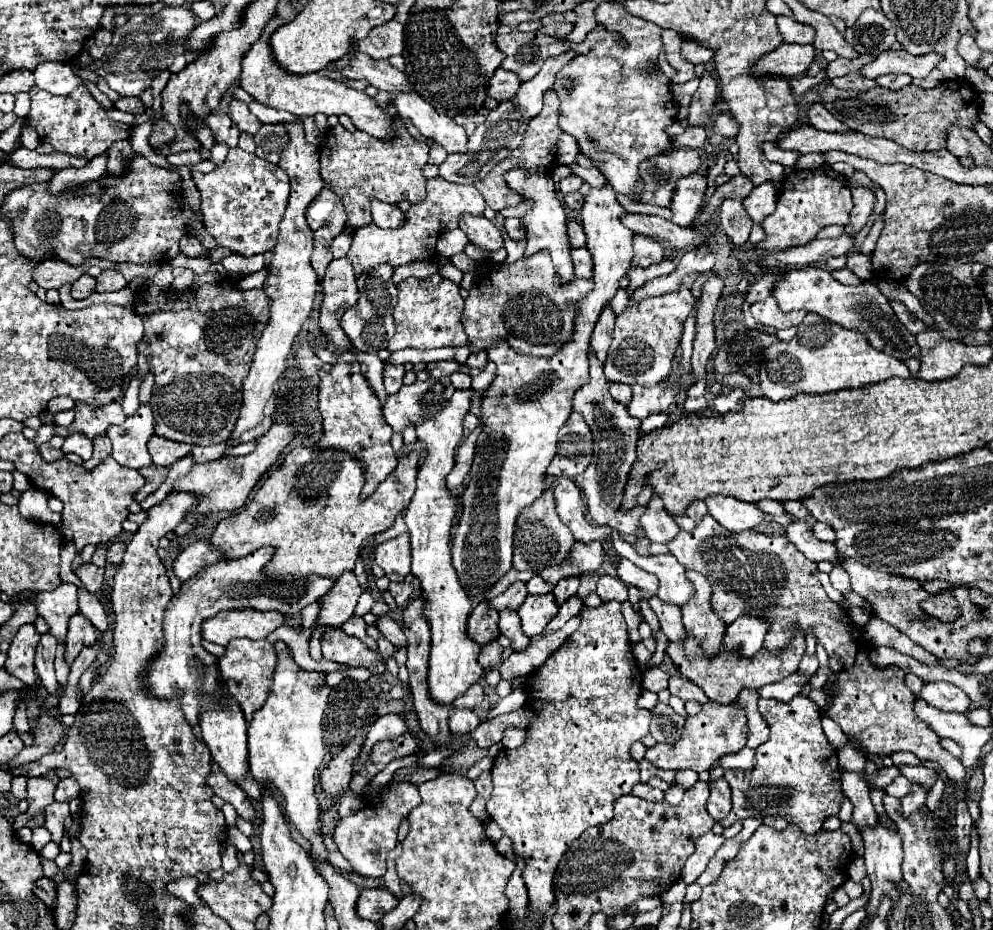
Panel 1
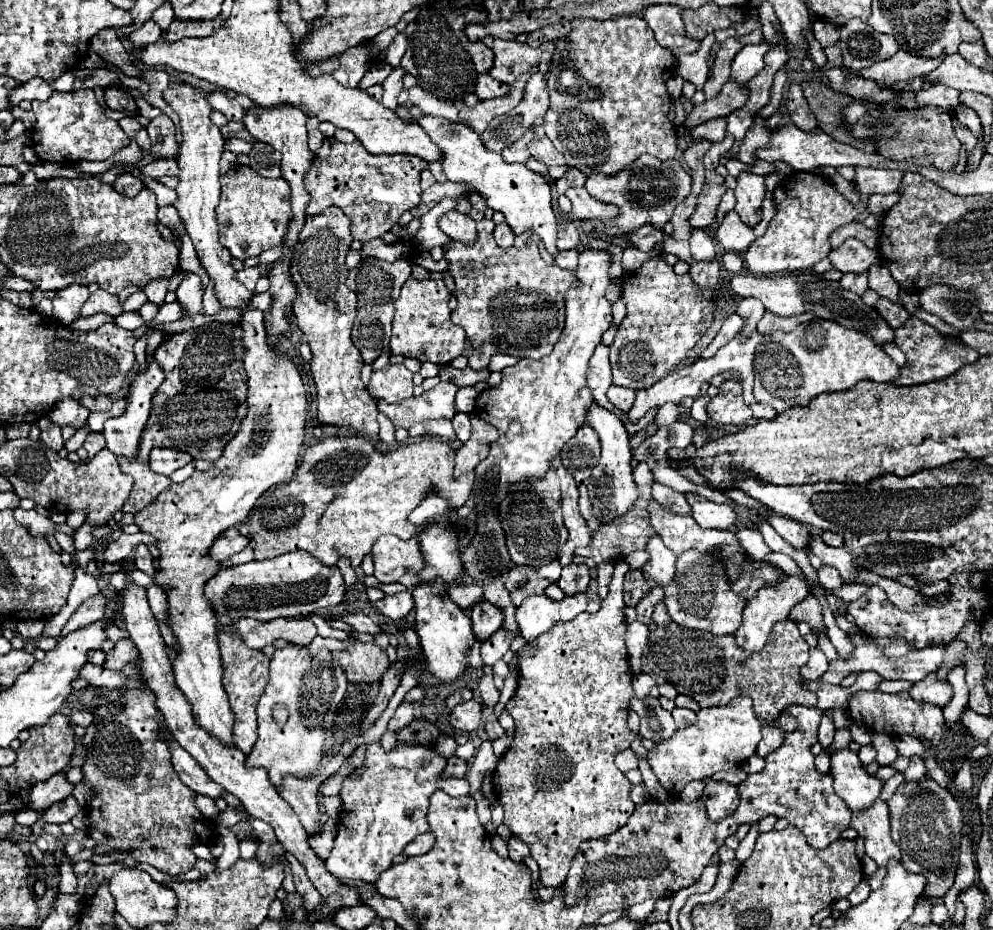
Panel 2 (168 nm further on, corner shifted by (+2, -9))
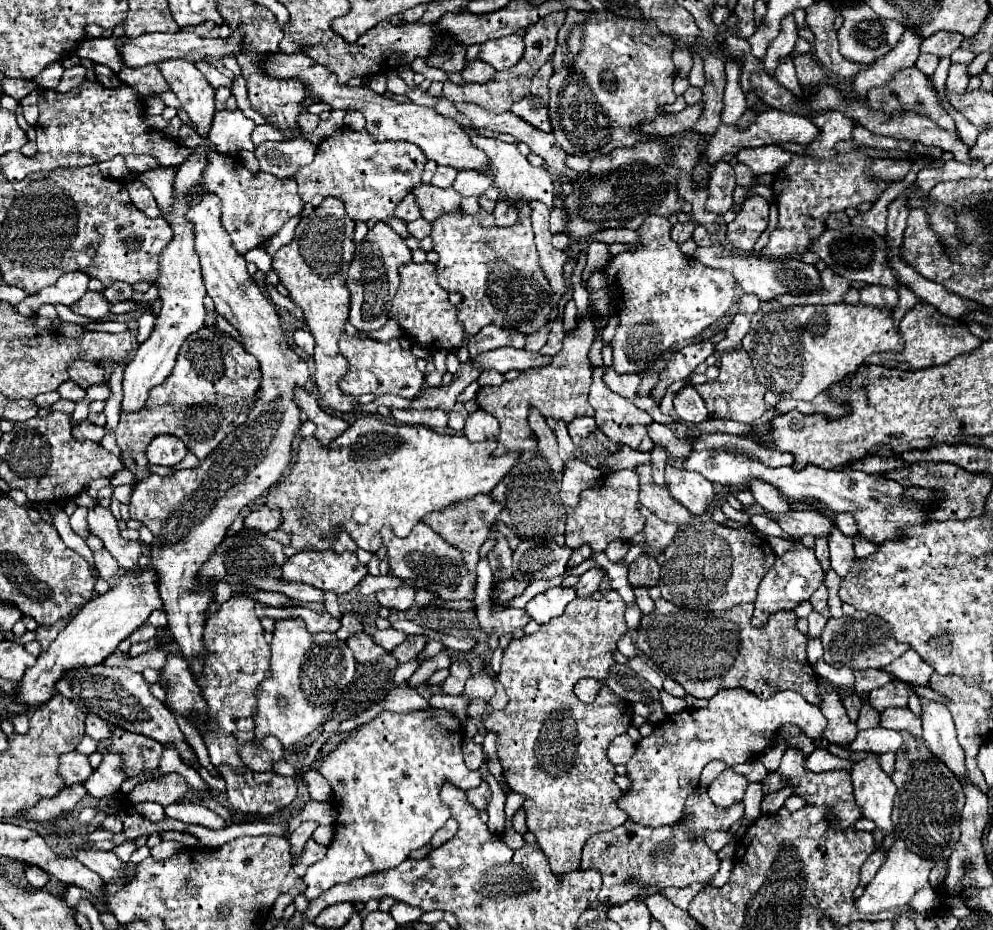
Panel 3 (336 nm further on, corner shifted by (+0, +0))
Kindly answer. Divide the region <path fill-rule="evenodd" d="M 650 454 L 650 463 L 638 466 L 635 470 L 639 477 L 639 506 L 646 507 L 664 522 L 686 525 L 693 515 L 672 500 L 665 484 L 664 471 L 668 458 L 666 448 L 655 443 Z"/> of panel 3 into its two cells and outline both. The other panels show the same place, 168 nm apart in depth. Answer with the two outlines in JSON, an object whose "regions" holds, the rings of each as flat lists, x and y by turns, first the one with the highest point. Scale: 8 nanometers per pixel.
{"regions":[[[655,443,655,447,650,452,650,465,652,468,652,478,655,484,666,488,664,480,664,471,666,467,666,461,668,458,666,448,660,444]],[[650,464,638,466,635,472,639,477,639,506,646,507,664,522,678,526,686,525,692,520,693,515,687,508,672,500,668,489,655,484]]]}

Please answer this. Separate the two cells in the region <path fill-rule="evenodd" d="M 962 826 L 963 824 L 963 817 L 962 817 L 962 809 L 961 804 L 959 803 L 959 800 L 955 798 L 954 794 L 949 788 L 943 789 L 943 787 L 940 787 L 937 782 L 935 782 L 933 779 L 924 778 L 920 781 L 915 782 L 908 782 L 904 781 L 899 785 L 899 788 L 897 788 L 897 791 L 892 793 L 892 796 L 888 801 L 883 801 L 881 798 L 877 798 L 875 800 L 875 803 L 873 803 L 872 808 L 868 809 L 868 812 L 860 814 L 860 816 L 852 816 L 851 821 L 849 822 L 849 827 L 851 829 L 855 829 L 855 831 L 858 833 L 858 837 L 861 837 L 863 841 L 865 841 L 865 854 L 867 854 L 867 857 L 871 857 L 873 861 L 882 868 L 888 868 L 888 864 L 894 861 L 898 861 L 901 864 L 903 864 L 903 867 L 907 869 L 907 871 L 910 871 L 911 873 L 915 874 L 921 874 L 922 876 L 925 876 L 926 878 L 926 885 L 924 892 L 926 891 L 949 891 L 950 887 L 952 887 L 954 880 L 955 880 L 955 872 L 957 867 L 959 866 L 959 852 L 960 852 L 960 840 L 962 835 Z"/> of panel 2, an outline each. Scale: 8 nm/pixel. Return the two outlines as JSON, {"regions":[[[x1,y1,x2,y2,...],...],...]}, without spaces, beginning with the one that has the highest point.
{"regions":[[[933,779,904,781,886,801,889,809,890,835,901,850,903,867,926,878,926,891,949,891,959,866,963,817,959,800,949,788,943,789]],[[877,798,868,812,852,816,849,827,865,841,865,854,879,867,888,868,892,860,901,861,901,850,890,835,889,809,883,799]]]}

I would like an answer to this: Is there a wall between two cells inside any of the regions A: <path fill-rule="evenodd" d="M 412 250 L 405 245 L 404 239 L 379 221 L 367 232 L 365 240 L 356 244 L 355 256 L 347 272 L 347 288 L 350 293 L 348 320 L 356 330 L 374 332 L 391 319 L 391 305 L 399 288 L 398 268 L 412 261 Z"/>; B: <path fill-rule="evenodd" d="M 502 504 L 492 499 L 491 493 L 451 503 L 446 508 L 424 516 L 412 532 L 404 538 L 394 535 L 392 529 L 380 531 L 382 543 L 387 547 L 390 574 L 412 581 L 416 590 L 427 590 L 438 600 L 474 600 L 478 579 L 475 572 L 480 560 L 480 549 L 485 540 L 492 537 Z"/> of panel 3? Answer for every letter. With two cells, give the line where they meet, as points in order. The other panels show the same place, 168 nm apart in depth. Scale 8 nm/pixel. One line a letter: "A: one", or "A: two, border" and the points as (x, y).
A: one
B: two, border (421, 521), (434, 529), (447, 541), (456, 545), (462, 551), (464, 563), (471, 571)

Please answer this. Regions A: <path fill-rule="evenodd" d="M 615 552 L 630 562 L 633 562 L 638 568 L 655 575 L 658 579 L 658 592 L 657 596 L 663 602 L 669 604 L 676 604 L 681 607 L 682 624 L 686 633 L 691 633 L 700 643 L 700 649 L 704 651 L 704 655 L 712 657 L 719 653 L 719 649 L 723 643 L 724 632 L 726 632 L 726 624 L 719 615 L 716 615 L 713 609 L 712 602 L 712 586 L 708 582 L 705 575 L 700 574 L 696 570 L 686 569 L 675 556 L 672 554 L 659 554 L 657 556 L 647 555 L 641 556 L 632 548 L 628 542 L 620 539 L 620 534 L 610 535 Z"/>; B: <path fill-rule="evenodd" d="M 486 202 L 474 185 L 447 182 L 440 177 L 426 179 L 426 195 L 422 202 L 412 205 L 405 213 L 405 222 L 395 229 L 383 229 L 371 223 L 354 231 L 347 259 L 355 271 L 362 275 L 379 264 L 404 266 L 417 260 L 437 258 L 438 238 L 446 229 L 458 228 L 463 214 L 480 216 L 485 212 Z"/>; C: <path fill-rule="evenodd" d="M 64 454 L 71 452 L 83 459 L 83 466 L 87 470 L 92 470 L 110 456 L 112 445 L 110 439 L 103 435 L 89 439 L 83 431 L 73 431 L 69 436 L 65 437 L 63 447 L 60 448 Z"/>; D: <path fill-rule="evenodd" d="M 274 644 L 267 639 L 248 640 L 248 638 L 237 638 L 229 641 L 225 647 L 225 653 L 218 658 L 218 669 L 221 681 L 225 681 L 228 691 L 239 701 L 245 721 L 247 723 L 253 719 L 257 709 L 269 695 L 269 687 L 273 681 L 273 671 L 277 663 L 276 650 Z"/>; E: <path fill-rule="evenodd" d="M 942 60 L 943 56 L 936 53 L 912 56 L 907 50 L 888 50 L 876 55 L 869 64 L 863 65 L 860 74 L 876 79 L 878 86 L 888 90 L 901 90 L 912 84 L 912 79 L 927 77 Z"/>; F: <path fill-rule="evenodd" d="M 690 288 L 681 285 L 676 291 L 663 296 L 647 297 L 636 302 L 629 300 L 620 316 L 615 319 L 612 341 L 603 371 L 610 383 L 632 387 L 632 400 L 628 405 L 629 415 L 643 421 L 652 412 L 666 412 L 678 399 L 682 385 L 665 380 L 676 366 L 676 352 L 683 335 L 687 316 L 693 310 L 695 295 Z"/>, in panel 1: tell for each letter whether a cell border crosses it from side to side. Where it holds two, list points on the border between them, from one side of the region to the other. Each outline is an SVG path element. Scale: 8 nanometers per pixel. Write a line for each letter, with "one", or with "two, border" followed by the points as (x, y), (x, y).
A: two, border (686, 569), (685, 576), (692, 583), (693, 590), (690, 593), (690, 597), (681, 607)
B: one
C: two, border (92, 439), (92, 453), (90, 458), (85, 461)
D: one
E: two, border (875, 78), (878, 75), (887, 73), (904, 73), (912, 78)
F: two, border (661, 382), (659, 381), (650, 386), (638, 384), (631, 386)

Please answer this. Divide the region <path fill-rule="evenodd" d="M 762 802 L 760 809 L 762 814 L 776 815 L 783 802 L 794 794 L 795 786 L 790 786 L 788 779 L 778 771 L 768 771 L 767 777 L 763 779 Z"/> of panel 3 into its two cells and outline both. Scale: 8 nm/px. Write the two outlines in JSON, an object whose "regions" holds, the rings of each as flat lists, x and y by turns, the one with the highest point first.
{"regions":[[[768,771,767,777,760,783,762,786,762,799,769,796,769,794,780,792,782,788,789,784,788,779,778,771]],[[788,784,785,788,782,788,780,792,769,794,769,796,762,799,760,804,762,814,776,815,780,810,779,808,784,805,783,802,791,797,792,794,794,794,794,791,795,786,790,786,790,784]]]}

